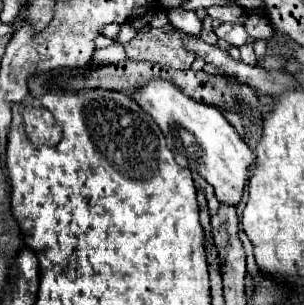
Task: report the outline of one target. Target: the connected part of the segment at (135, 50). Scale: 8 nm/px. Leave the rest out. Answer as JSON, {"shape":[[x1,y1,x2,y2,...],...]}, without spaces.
{"shape":[[174,26,168,28,142,28,140,34,124,46,126,56,130,60,148,60,176,70,188,70,196,60,196,54,186,50,186,34,182,30]]}

